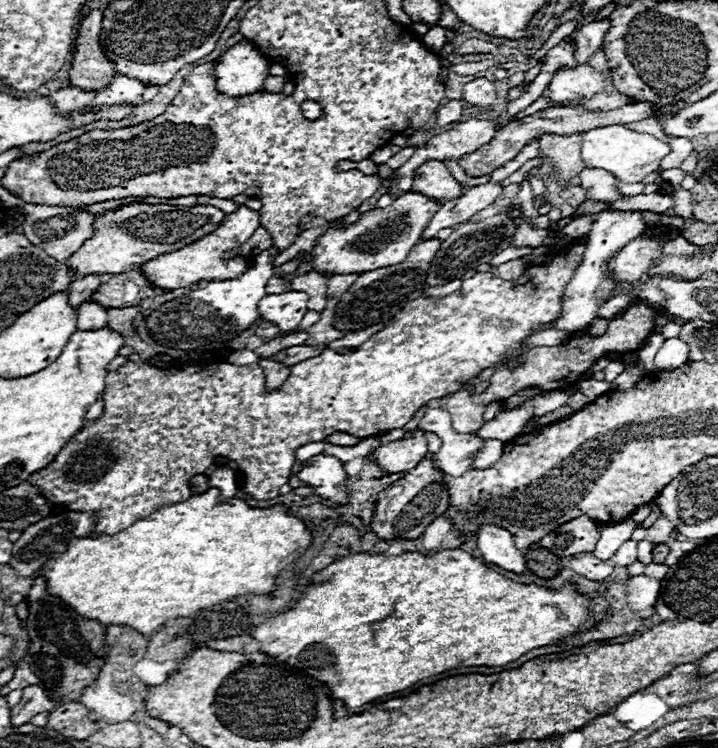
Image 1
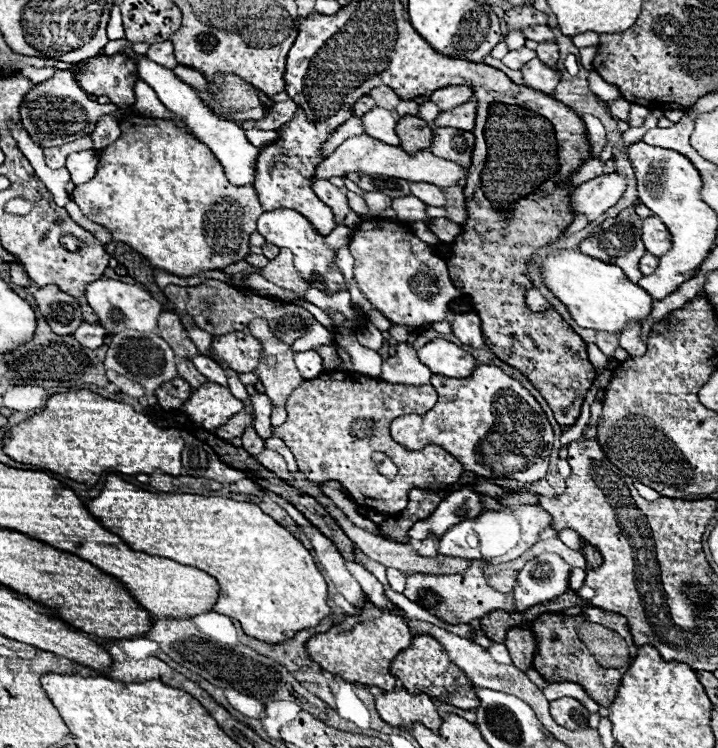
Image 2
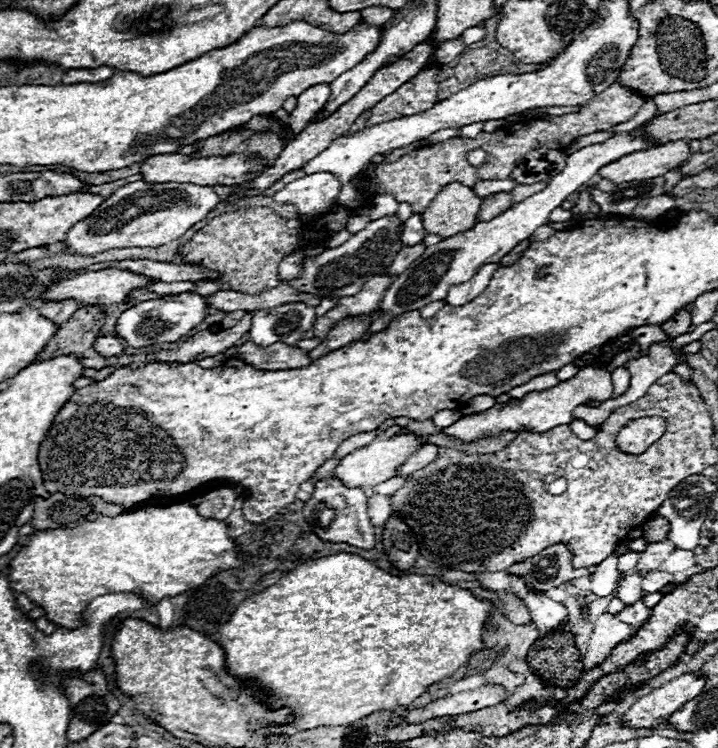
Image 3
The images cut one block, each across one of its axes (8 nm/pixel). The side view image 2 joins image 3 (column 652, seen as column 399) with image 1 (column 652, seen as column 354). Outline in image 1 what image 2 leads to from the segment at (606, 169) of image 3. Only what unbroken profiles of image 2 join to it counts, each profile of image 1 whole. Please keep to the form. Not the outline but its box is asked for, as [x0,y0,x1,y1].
[582,124,670,182]

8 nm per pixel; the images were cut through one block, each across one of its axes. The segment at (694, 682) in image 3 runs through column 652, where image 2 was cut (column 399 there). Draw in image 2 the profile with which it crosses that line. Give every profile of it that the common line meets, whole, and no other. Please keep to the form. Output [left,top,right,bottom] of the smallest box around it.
[376,690,440,732]

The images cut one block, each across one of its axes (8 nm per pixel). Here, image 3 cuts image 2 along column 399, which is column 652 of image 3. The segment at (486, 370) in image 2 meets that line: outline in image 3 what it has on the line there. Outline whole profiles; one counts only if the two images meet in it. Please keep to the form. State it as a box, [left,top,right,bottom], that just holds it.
[618,416,666,454]

